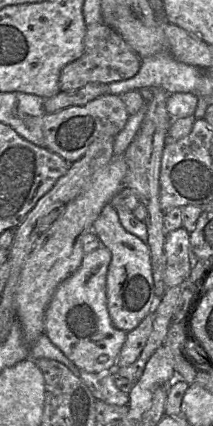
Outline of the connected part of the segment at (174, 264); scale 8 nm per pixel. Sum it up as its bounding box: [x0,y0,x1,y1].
[163,227,194,289]

